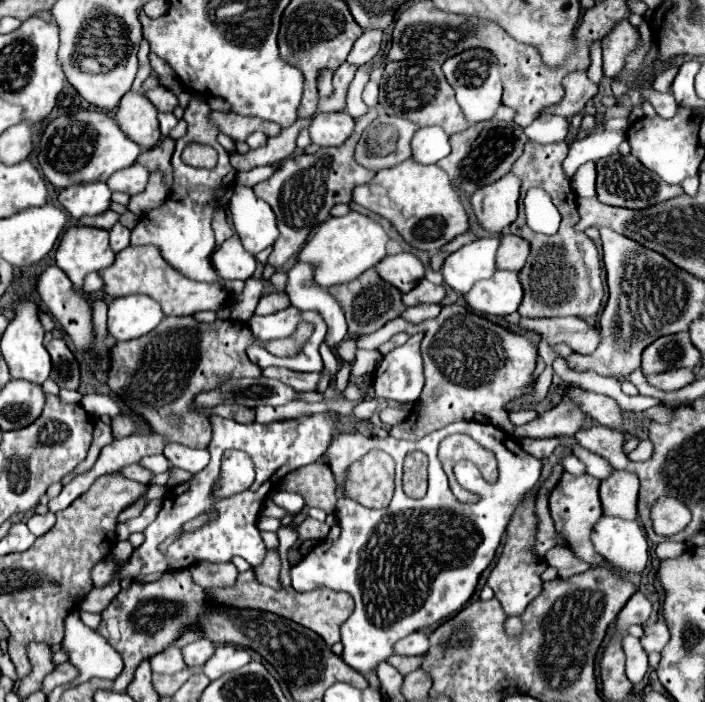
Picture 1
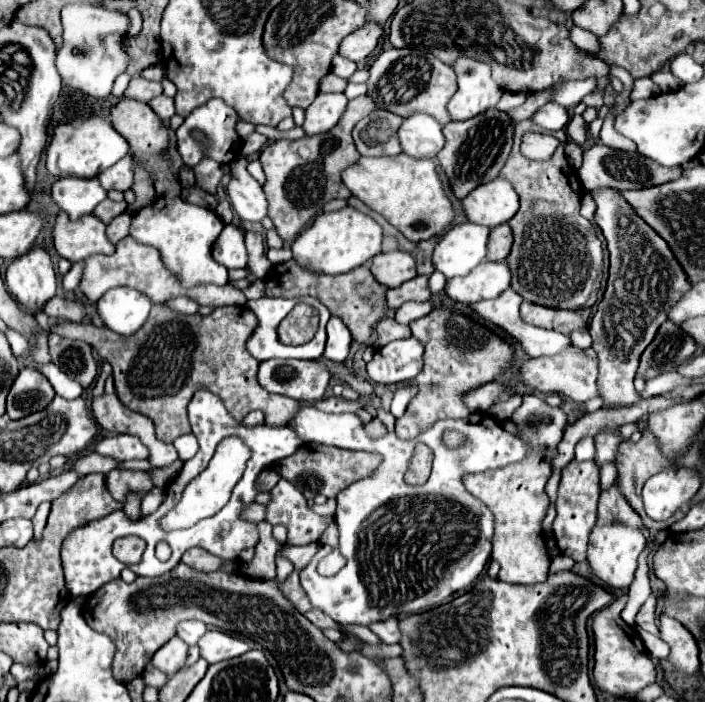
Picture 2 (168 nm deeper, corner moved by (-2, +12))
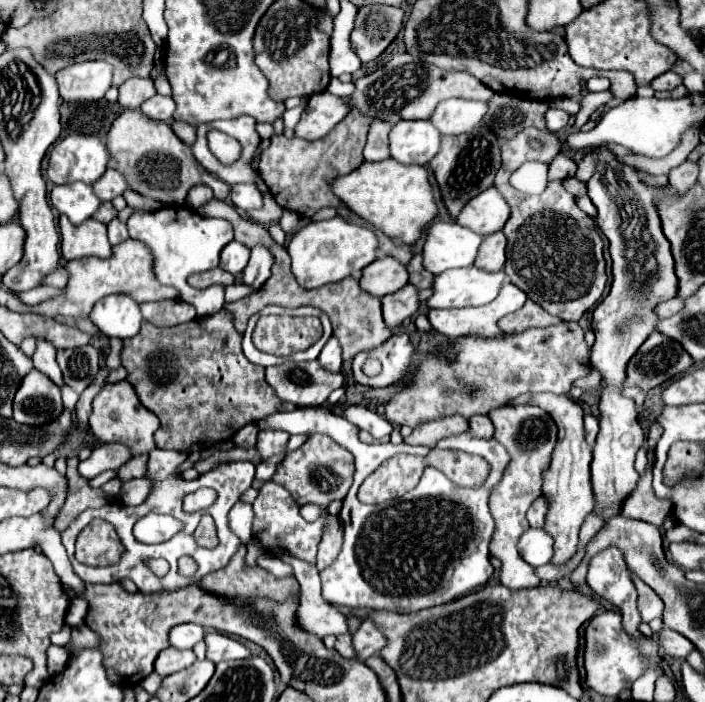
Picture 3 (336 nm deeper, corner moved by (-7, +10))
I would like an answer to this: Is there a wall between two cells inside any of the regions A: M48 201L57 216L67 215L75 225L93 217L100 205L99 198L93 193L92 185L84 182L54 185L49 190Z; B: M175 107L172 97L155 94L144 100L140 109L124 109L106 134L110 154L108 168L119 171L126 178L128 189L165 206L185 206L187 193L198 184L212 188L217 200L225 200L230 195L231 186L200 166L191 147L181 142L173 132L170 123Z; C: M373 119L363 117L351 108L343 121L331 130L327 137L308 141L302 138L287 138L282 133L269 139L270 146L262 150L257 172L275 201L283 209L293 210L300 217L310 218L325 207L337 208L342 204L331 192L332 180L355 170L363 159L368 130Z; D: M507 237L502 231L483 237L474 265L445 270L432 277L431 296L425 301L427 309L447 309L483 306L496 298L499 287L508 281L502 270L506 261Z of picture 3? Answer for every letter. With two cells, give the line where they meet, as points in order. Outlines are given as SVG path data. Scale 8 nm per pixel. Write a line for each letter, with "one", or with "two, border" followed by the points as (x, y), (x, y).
A: one
B: two, border (139, 109), (152, 119), (169, 123)
C: one
D: two, border (474, 265), (491, 272), (499, 271), (501, 268)

